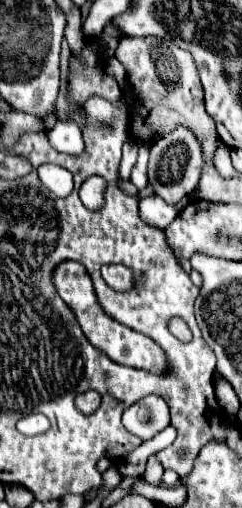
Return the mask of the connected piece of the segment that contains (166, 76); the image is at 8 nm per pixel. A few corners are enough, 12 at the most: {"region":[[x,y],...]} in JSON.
{"region":[[125,37],[115,57],[141,99],[137,141],[185,125],[203,143],[203,89],[191,53]]}

